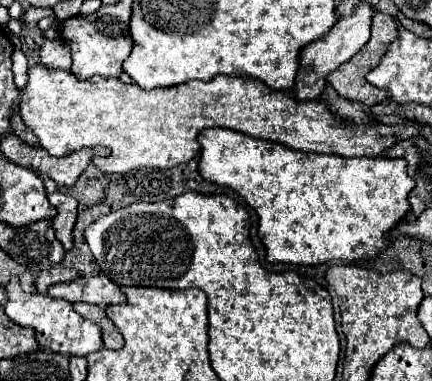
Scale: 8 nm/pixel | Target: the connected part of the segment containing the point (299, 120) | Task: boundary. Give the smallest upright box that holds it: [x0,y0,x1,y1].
[16,63,416,173]

